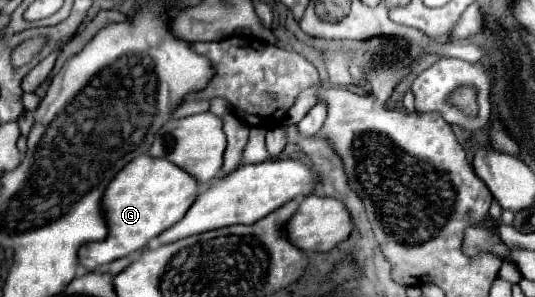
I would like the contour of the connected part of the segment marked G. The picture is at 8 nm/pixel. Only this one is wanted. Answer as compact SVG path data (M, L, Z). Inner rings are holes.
M147 154L137 156L115 176L115 180L105 190L103 210L107 214L109 236L103 242L81 246L79 264L87 270L95 270L145 248L151 238L159 236L163 230L171 228L185 216L189 206L195 202L199 190L201 184L173 162Z

